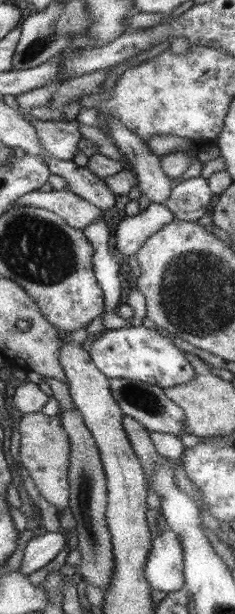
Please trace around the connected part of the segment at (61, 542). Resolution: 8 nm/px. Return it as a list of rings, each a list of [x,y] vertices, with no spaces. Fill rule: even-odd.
[[[61,529],[56,532],[44,532],[44,535],[31,536],[24,545],[18,573],[27,577],[30,573],[42,569],[56,557],[67,541],[66,531]]]

